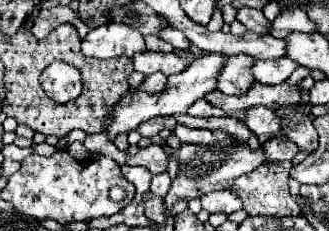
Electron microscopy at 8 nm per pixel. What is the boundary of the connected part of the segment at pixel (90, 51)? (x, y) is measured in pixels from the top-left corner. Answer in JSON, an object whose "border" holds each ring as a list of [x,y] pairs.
{"border":[[[105,23],[97,29],[91,29],[83,39],[85,57],[113,59],[113,57],[133,57],[145,53],[145,41],[135,27],[125,23]]]}

